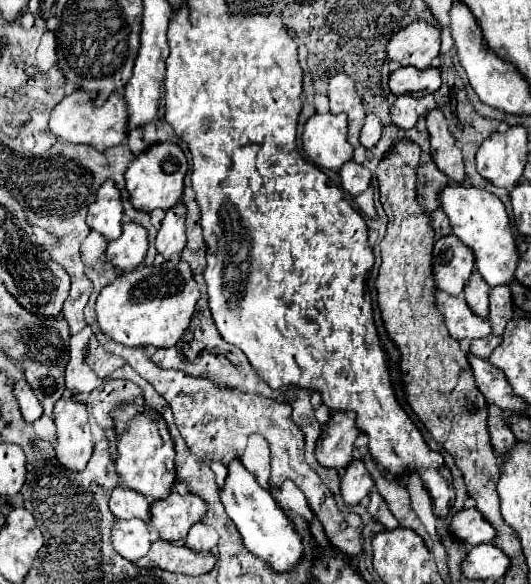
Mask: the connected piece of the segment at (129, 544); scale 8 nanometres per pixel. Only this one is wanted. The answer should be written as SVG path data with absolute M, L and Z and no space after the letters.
M115 519L111 531L111 543L115 551L125 557L127 561L137 561L147 555L151 547L149 527L141 519Z

